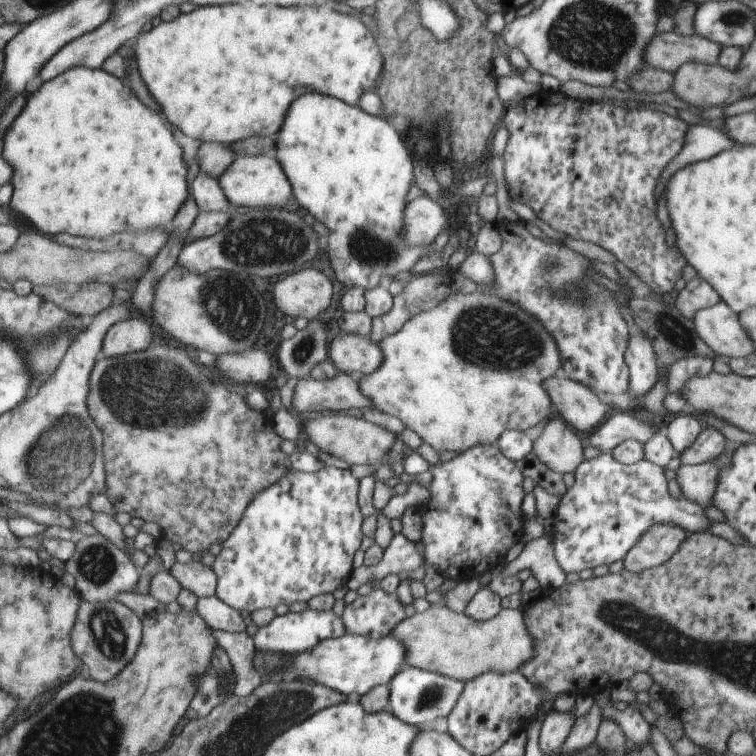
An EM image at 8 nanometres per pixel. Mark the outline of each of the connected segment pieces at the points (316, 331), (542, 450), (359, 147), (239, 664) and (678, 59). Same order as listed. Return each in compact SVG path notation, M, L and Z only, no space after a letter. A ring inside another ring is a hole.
M322 316L308 320L307 326L297 330L290 339L282 339L278 348L278 360L288 378L306 378L314 366L327 359L328 328Z
M561 418L548 419L542 433L533 442L534 454L561 475L575 470L584 462L581 434Z
M304 94L302 98L298 98L296 102L292 102L290 106L290 116L286 118L284 122L284 128L278 130L278 137L276 139L276 160L278 164L282 166L290 186L292 186L292 196L297 200L298 204L302 204L302 208L306 208L318 222L322 222L326 228L328 228L328 244L326 244L326 249L328 250L328 258L332 262L332 268L335 272L337 279L346 286L359 287L364 290L368 288L376 288L376 286L381 286L387 282L400 278L402 276L407 276L408 270L426 254L430 252L438 252L442 250L446 243L448 242L452 231L448 228L442 230L438 236L432 241L432 244L428 246L410 246L404 242L404 210L406 210L406 194L412 186L412 180L415 180L414 172L414 161L415 159L410 156L406 144L404 144L403 137L400 136L399 132L383 118L372 116L371 114L366 114L364 110L360 110L357 106L352 106L338 100L337 98L331 96L324 96L324 94Z
M213 630L212 636L216 644L224 649L230 659L233 672L236 674L236 686L233 694L246 698L262 684L264 677L254 666L255 644L253 638L246 632L226 632Z
M664 32L654 36L654 42L648 46L646 67L654 70L675 73L677 68L689 62L716 65L720 56L721 45L710 42L702 36L689 36L682 38L676 32Z

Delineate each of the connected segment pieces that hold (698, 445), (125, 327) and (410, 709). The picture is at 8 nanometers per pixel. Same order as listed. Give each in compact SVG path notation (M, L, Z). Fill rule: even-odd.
M705 425L694 444L679 454L680 467L717 461L724 455L728 444L722 432L715 427Z
M132 315L110 327L102 342L102 352L106 358L126 356L148 350L152 344L152 328L145 318Z
M405 667L391 678L388 684L389 702L392 714L412 726L428 728L428 724L439 717L446 717L454 710L465 683L456 678L442 675L434 671L418 670L418 668Z

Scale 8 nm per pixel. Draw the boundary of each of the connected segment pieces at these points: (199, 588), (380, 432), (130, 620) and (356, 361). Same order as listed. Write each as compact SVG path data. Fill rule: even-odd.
M194 557L188 564L180 564L176 560L168 571L182 586L182 589L190 590L197 598L210 597L216 592L216 574L212 567L204 566L198 557Z
M323 414L311 415L303 422L308 440L322 452L326 452L348 464L372 464L376 468L382 463L382 458L390 452L392 444L399 437L378 424L368 422L366 419L354 418L348 414Z
M83 600L78 608L78 618L76 618L76 626L72 630L72 646L74 646L74 654L82 660L86 660L86 666L90 670L90 676L98 682L108 682L112 680L133 658L140 646L142 640L142 621L136 616L133 610L130 610L124 604L118 601L106 600L102 602L88 602Z
M340 332L330 344L330 359L340 374L371 375L384 360L380 346L370 337Z

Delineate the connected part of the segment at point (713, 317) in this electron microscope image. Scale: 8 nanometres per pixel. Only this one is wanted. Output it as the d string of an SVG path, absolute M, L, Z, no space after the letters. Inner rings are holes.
M720 301L716 306L699 310L692 318L698 336L706 342L717 356L728 358L750 356L754 353L754 344L746 330L742 328L738 313Z

